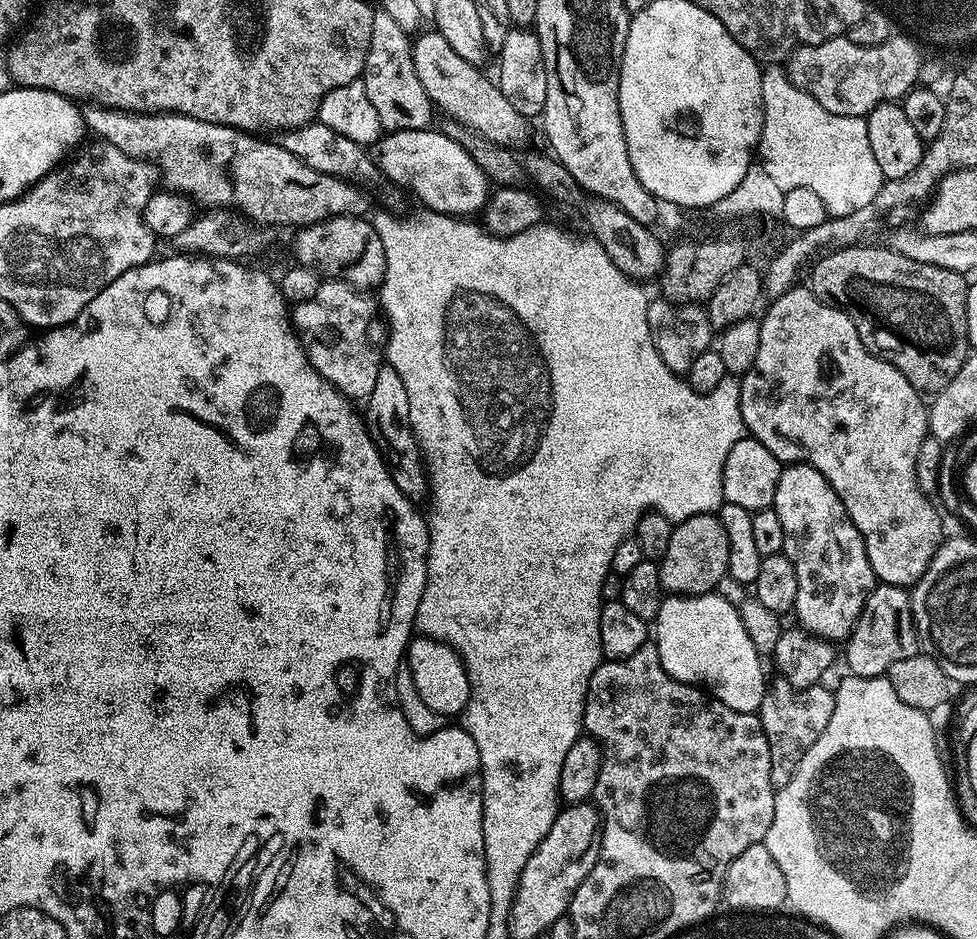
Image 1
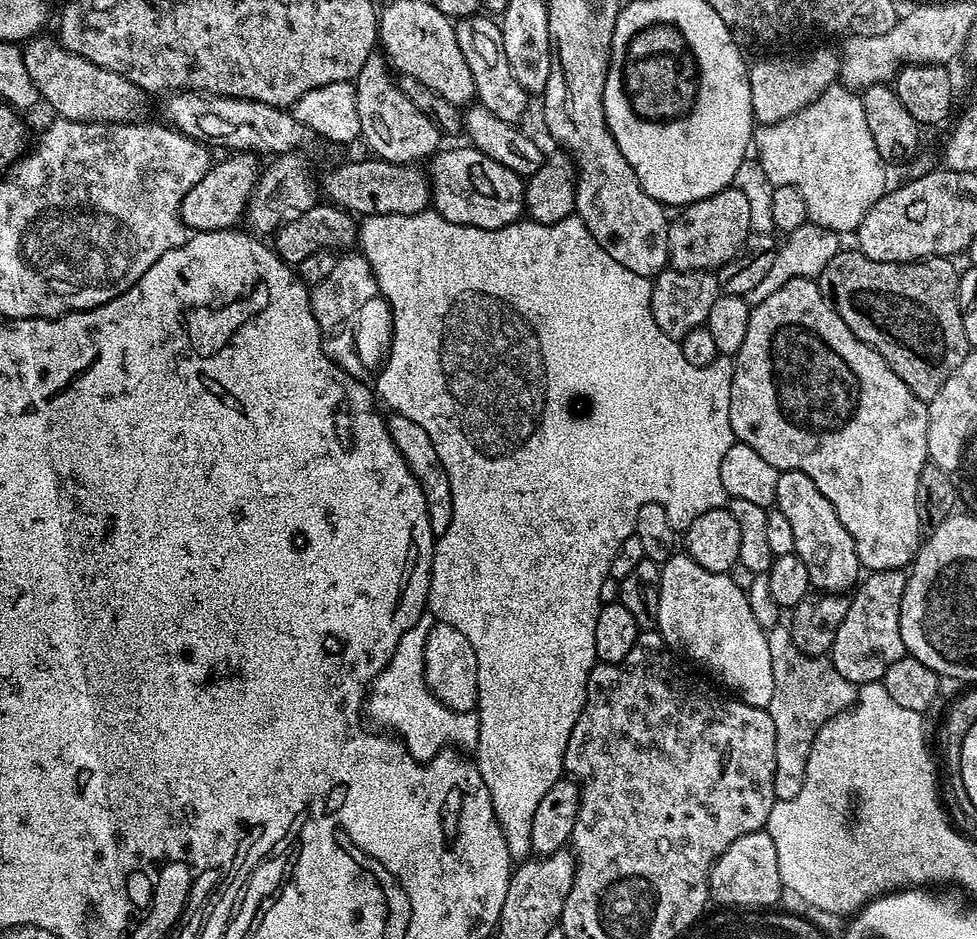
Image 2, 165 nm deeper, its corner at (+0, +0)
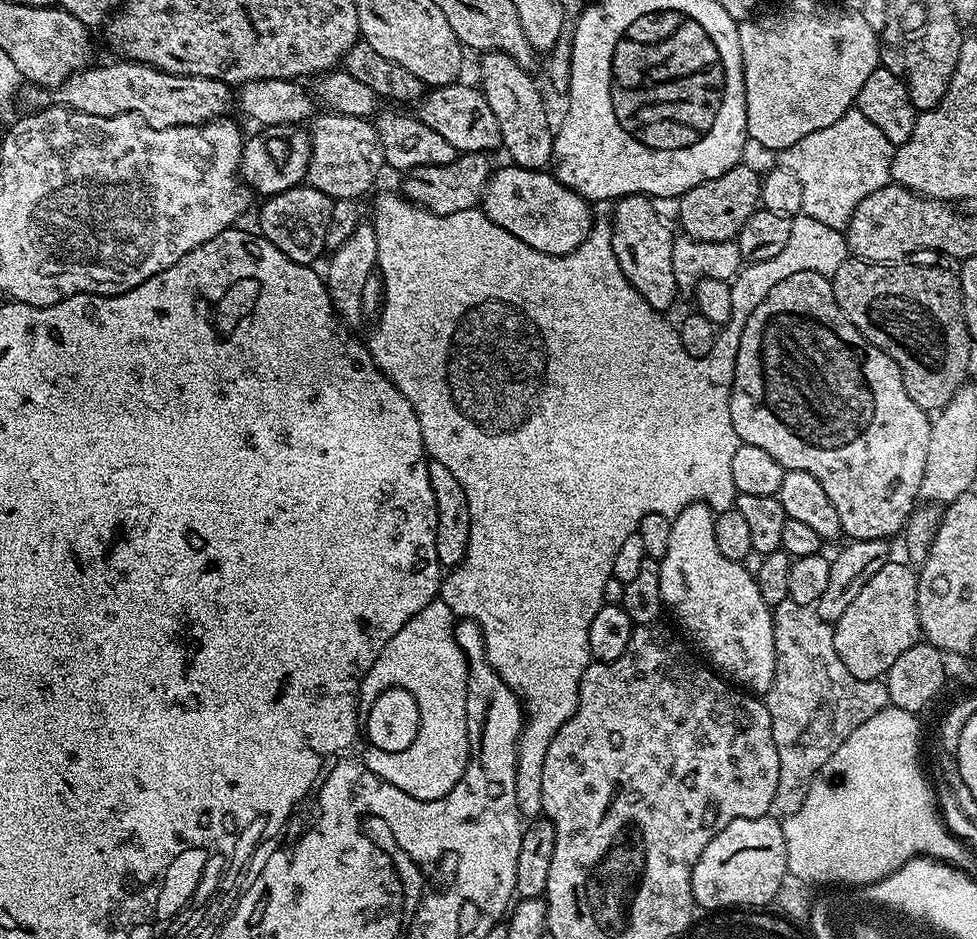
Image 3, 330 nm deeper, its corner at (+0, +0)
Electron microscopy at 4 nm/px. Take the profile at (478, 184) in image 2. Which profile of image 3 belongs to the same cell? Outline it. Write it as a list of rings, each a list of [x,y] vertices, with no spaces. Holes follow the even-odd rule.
[[[517,166],[497,167],[484,188],[482,211],[502,230],[514,234],[534,250],[551,256],[573,252],[594,227],[592,212],[581,193],[556,180],[551,171]]]

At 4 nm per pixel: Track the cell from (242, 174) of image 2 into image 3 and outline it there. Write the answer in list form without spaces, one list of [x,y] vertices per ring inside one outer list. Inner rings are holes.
[[[270,124],[244,141],[244,153],[240,159],[240,179],[260,198],[282,194],[305,183],[310,162],[312,141],[303,127],[294,124]]]

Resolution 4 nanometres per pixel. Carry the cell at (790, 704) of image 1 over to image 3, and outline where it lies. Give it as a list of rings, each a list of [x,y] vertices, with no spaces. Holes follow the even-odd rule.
[[[783,600],[781,604],[772,608],[772,629],[774,630],[774,650],[776,651],[776,673],[774,674],[774,682],[766,694],[770,726],[774,734],[774,746],[778,750],[778,790],[774,790],[772,806],[781,817],[785,817],[797,812],[802,806],[802,802],[806,802],[806,794],[810,790],[810,786],[820,775],[822,766],[826,766],[826,762],[832,757],[834,750],[838,750],[838,746],[842,746],[842,742],[846,742],[846,738],[850,738],[850,734],[854,734],[854,730],[858,730],[858,726],[862,726],[862,722],[866,722],[866,718],[874,718],[874,714],[878,714],[883,708],[889,707],[890,701],[888,686],[883,679],[863,680],[862,678],[854,678],[854,674],[850,674],[850,670],[846,670],[842,658],[838,658],[838,650],[834,650],[833,625],[821,618],[815,607],[807,608],[806,606],[798,606],[798,602],[793,600]]]

